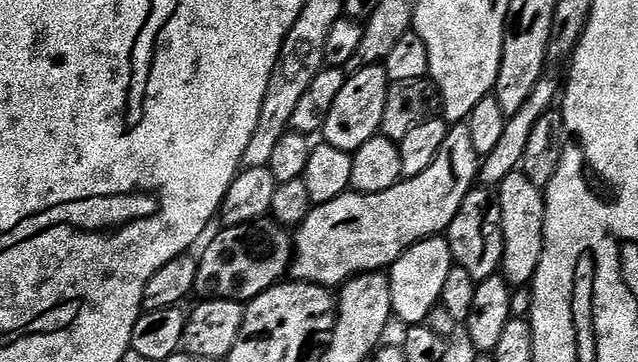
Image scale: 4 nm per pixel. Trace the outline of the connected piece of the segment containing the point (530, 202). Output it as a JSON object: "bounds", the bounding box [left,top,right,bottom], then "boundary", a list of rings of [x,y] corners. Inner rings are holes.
{"bounds":[498,169,545,289],"boundary":[[[517,169],[502,181],[498,188],[498,198],[502,209],[502,233],[504,234],[504,261],[502,274],[513,289],[527,288],[536,276],[538,265],[542,261],[544,248],[544,208],[545,192],[535,187],[523,170]]]}

